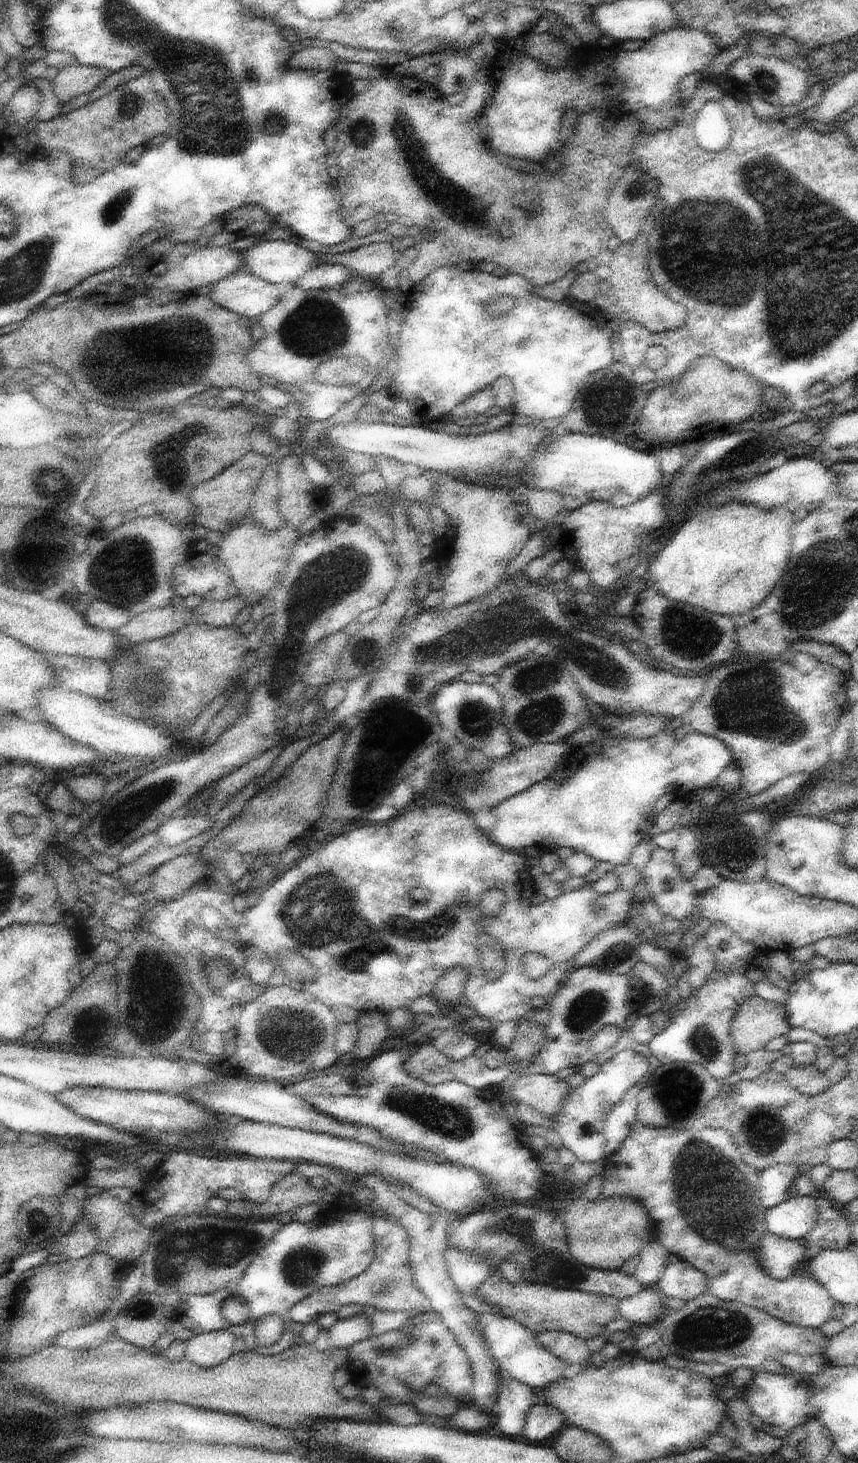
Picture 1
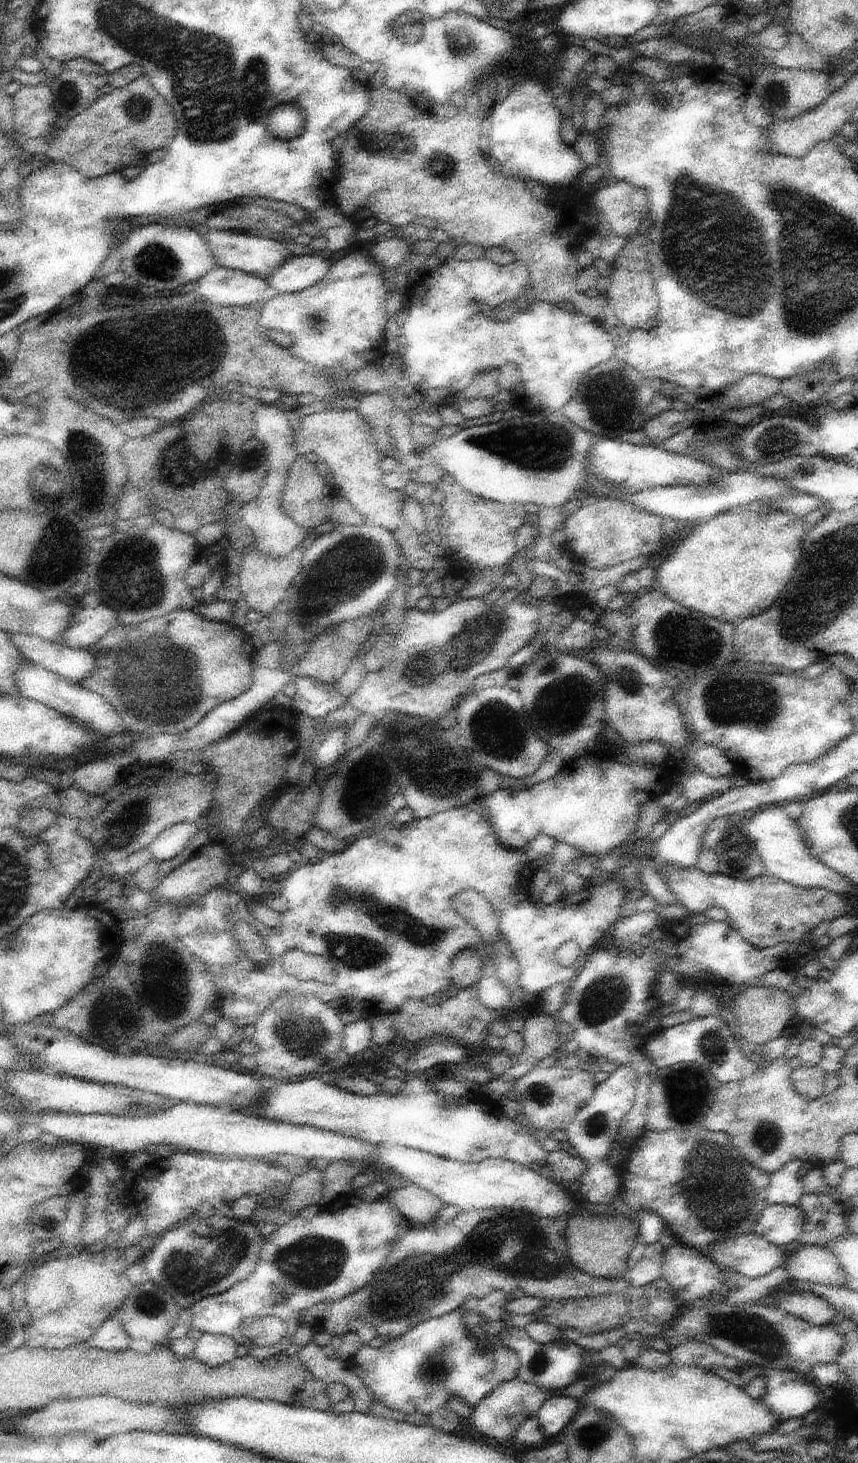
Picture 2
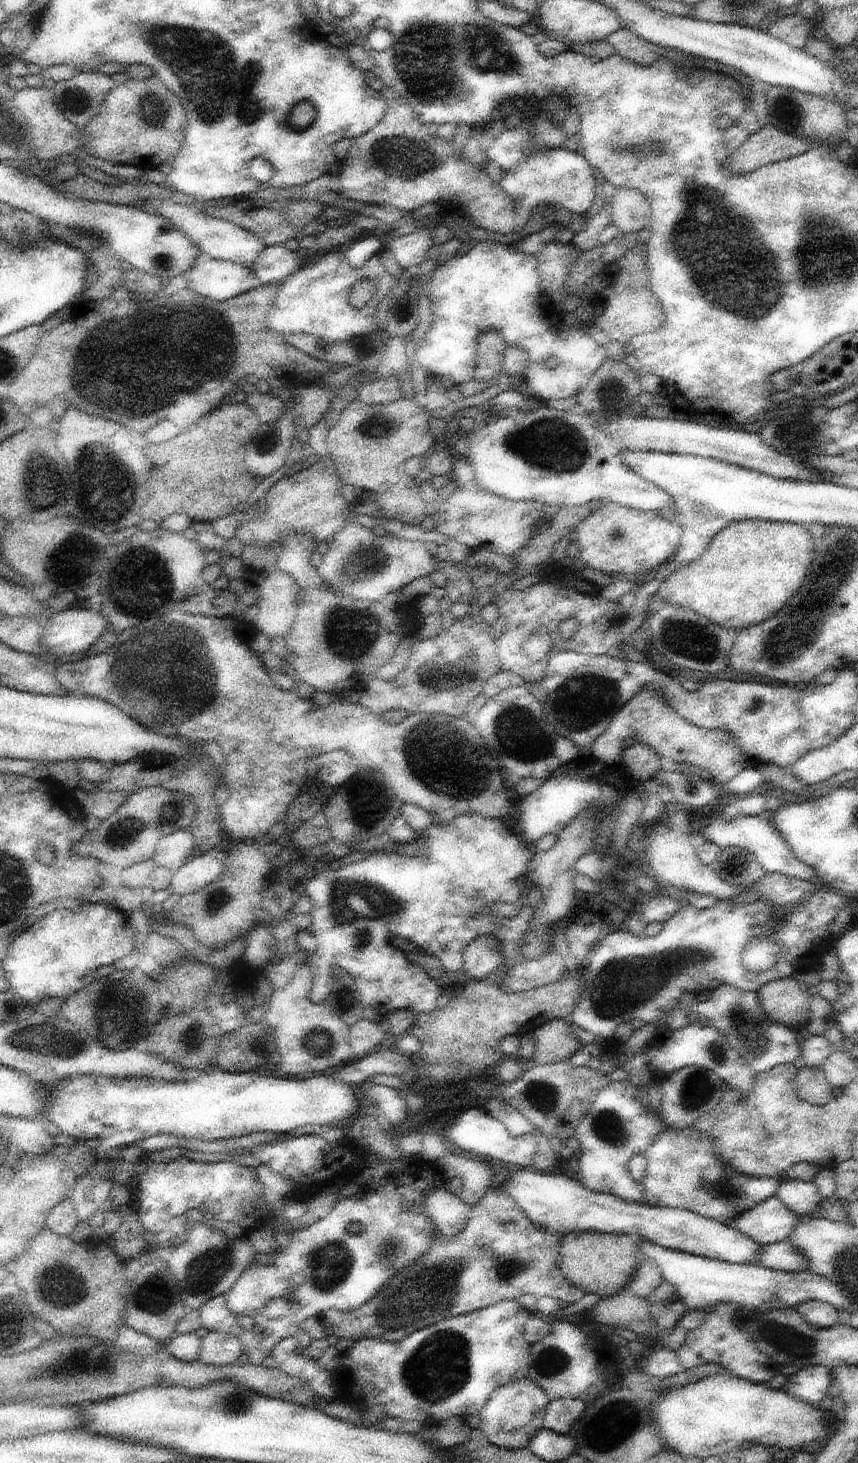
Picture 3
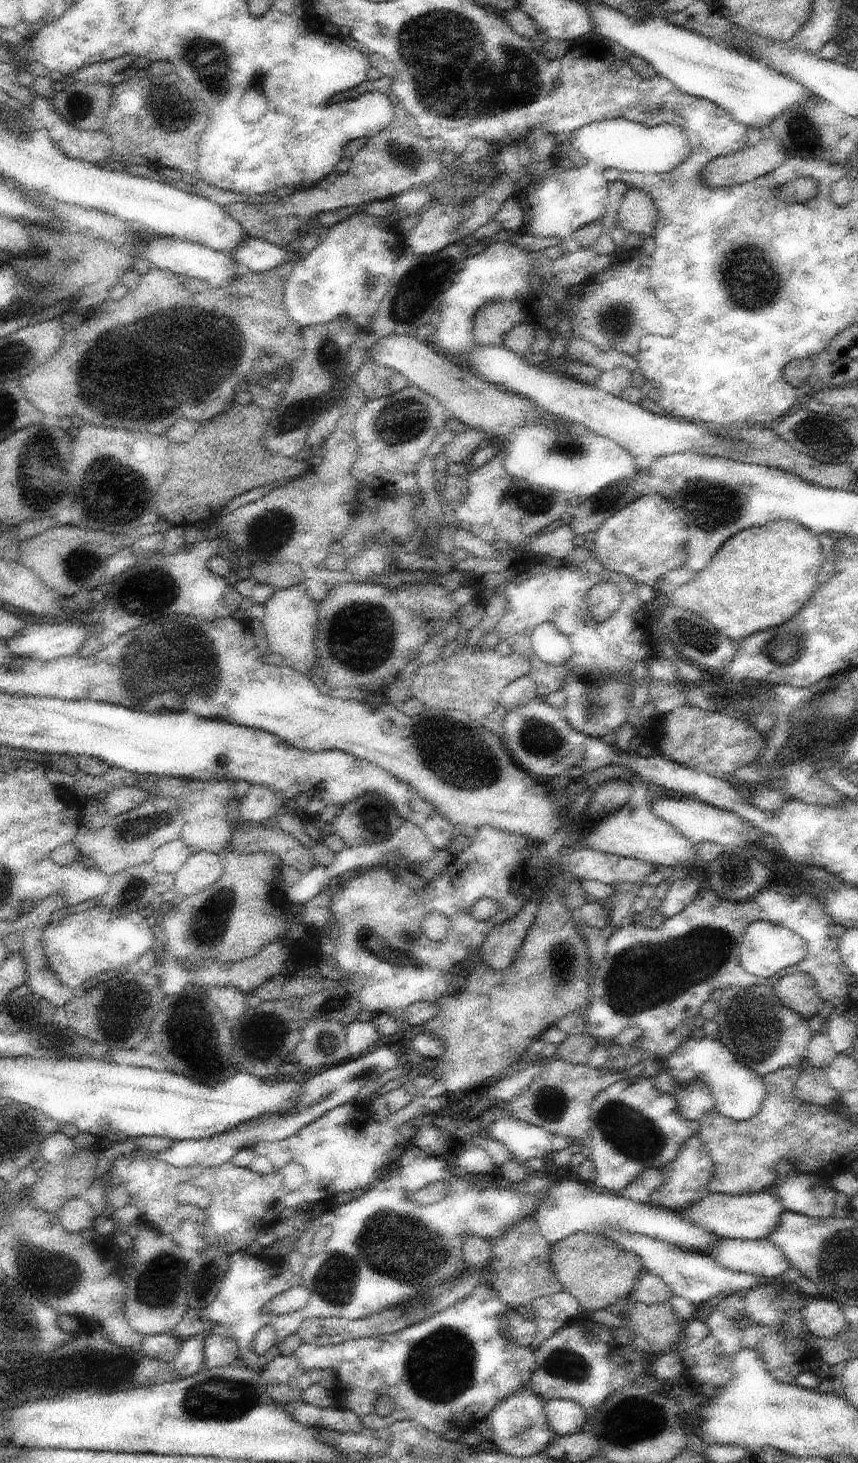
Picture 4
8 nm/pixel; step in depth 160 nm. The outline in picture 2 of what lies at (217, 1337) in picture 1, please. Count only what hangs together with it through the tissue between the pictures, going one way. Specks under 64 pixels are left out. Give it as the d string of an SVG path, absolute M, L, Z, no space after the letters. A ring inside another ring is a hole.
M204 1333L198 1340L195 1357L211 1367L221 1367L238 1356L238 1343L228 1335Z

